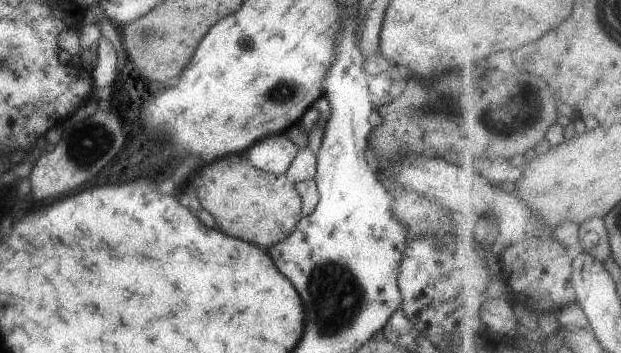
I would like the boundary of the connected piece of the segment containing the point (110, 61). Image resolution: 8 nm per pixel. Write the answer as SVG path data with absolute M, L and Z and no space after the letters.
M103 36L99 39L97 54L97 64L91 72L94 86L97 88L112 86L115 76L124 63L118 57L117 51L113 49L111 41Z

